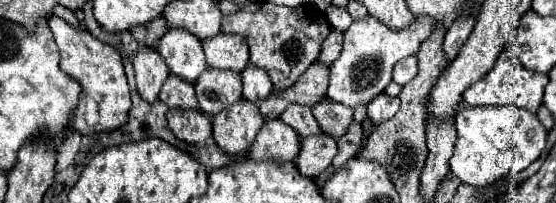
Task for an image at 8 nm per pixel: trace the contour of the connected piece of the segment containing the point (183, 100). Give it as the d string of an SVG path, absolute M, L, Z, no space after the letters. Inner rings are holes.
M174 73L168 75L168 79L162 85L160 101L164 101L168 107L184 107L184 109L196 109L198 101L194 97L194 85L188 81L182 81L180 77L174 77Z

